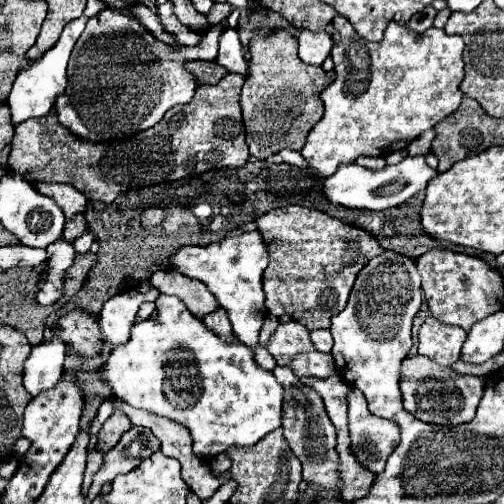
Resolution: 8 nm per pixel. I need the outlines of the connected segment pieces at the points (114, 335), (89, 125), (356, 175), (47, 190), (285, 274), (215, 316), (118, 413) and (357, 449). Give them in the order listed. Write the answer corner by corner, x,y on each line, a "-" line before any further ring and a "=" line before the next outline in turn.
150,286
148,292
136,294
136,296
130,296
130,294
112,296
103,305
102,314
100,314
102,338
112,342
112,344
116,340
128,340
130,330
132,330
134,320
136,320
136,314
140,310
140,304
154,302
158,296
160,296
160,290
156,290
154,286
=
104,8
98,16
90,18
82,38
74,46
74,52
68,64
68,86
66,86
66,92
56,100
58,122
62,122
62,126
68,128
80,140
92,140
92,142
124,138
126,134
136,134
136,132
152,128
154,124
162,120
162,116
172,106
188,104
192,100
196,90
196,80
188,70
184,70
184,62
216,60
218,38
224,28
226,24
216,24
204,34
198,46
174,50
172,46
158,42
140,22
134,22
132,16
=
406,156
400,164
384,166
382,170
362,168
358,164
342,164
336,174
332,174
324,184
324,196
346,208
360,208
360,210
386,210
394,208
420,190
436,176
438,172
426,164
425,156
=
36,184
36,188
44,194
44,196
50,196
62,210
64,210
64,216
66,220
72,220
76,214
84,214
86,210
86,202
88,198
78,192
76,188
72,186
66,186
66,184
=
286,206
286,208
270,210
268,214
256,218
256,224
270,254
268,268
264,270
266,308
276,318
280,318
282,314
290,314
296,322
304,324
308,330
330,328
330,318
346,306
348,294
352,290
358,272
374,256
382,252
382,246
370,232
344,224
338,218
332,218
320,210
312,210
304,206
=
224,308
208,314
202,322
204,322
204,326
208,326
208,330
212,330
214,334
218,334
226,342
234,342
234,332
232,332
230,320
228,320
228,314
226,314
=
114,410
114,414
102,424
102,430
98,434
98,448
100,448
100,452
106,454
108,450
112,450
128,428
132,428
128,416
122,410
=
352,390
348,396
348,426
354,456
374,474
380,474
388,456
398,446
398,424
370,414
360,390

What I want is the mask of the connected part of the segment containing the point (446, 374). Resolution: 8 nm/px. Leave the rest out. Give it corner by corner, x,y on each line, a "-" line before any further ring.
420,354
408,356
402,362
402,380
400,380
400,388
402,388
402,396
404,396
402,404
410,414
420,418
422,422
450,424
450,426
470,422
474,418
476,406
484,394
484,386
486,386
486,382
482,378
470,376
470,374
458,374
452,368
440,366

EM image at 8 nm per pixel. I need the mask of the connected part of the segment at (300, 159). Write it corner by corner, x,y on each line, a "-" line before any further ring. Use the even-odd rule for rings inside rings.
282,150
280,152
282,160
286,164
292,164
292,166
298,166
298,168
308,168
308,162
304,160
304,156
300,152
294,152
294,150

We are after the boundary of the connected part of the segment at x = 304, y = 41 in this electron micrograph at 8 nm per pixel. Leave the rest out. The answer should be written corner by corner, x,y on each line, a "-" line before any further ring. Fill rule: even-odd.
302,30
298,36
300,44
300,58
306,64
322,64
332,50
332,38
328,32
312,32
312,30

